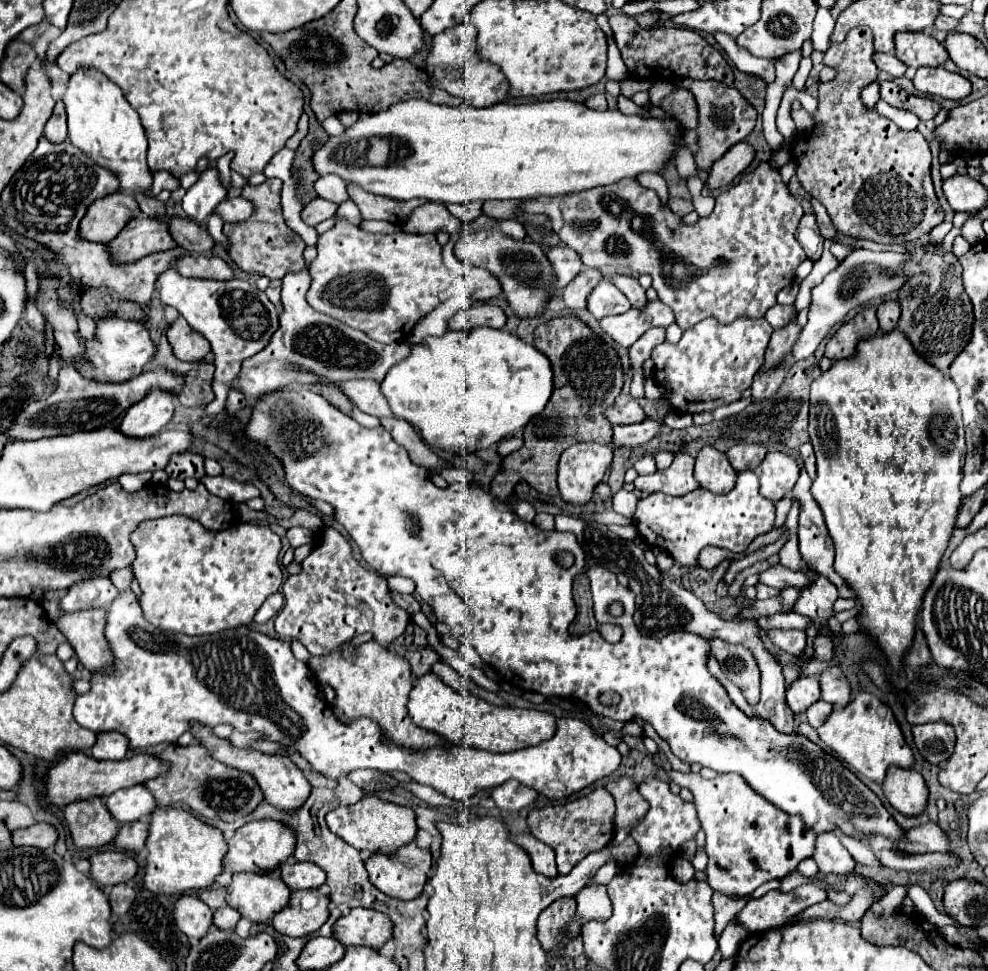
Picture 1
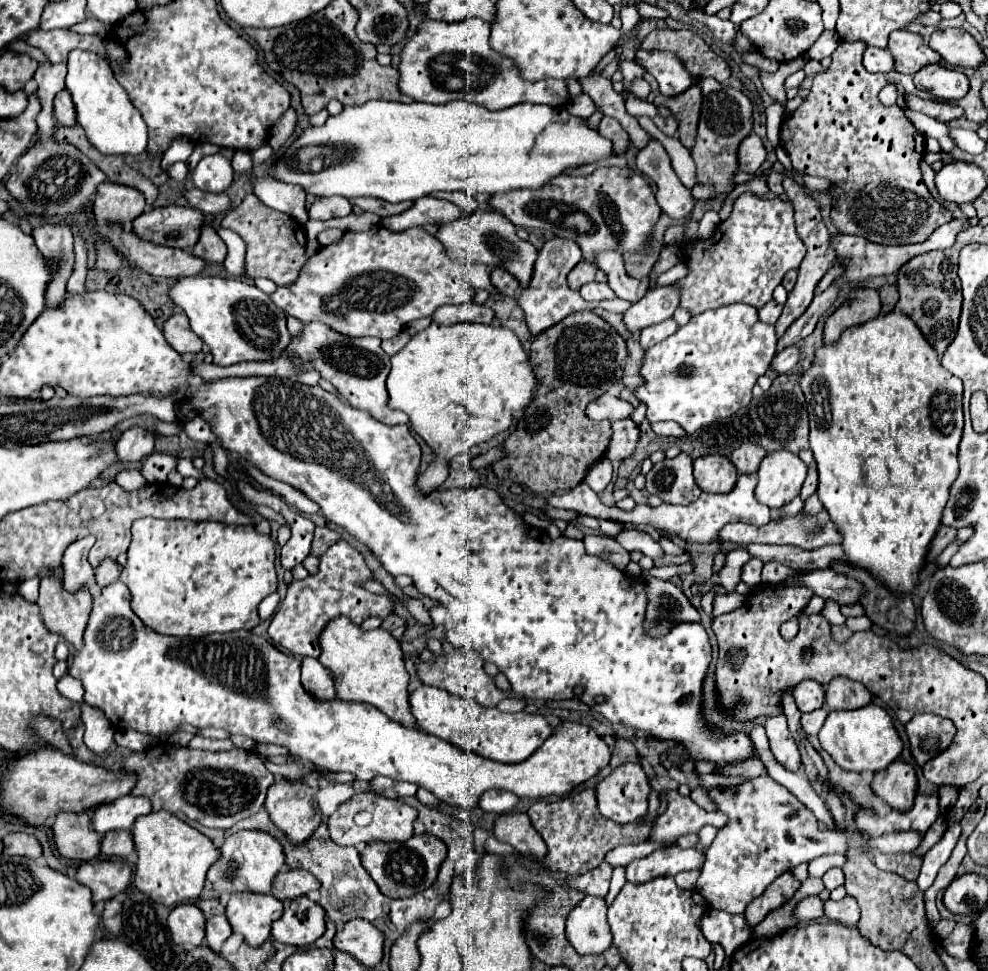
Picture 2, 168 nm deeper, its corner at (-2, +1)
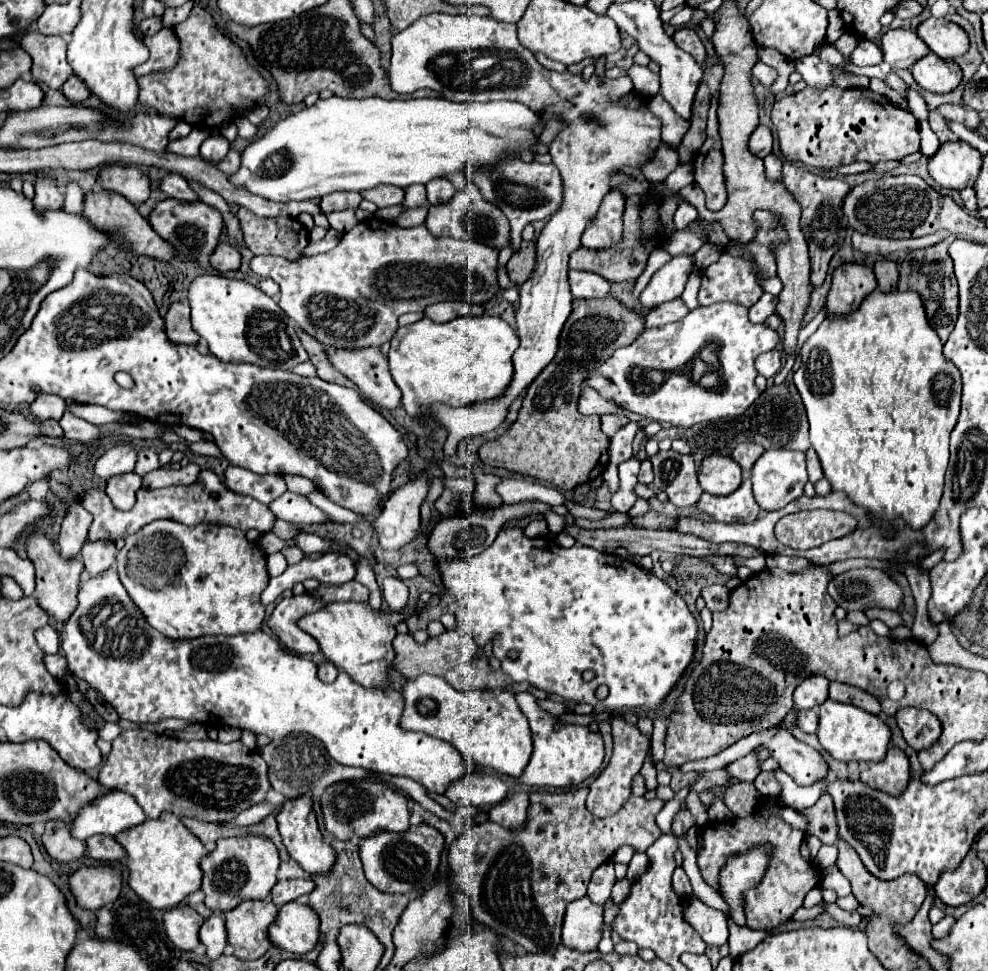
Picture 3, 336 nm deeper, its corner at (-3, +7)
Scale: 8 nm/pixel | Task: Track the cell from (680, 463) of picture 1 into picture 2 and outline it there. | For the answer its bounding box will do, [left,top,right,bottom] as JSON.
[647,452,701,504]

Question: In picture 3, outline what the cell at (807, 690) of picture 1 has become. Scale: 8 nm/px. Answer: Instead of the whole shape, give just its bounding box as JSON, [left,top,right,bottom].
[794,676,828,710]

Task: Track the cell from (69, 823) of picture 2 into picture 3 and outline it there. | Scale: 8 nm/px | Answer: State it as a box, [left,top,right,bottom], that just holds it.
[42,820,86,862]

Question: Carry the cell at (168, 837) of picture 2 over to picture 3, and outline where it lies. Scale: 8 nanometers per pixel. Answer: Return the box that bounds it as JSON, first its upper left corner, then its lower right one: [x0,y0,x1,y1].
[116,812,208,908]

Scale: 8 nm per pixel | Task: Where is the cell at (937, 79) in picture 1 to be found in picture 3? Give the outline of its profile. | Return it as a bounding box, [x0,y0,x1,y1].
[912,54,962,92]

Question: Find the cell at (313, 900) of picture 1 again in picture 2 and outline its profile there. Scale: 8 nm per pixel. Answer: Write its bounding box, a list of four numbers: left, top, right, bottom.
[271,896,325,948]

